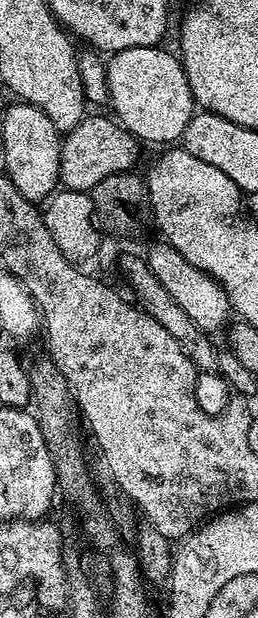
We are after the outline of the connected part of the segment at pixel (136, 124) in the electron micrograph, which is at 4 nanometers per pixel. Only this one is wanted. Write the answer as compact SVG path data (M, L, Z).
M161 46L123 47L111 54L114 56L109 56L106 65L108 107L111 107L109 110L116 116L117 122L121 123L135 139L143 144L177 144L181 140L188 121L196 114L196 104L192 97L192 89L188 85L188 77L184 73L184 65L181 58L173 50L171 50L172 52L162 50Z

